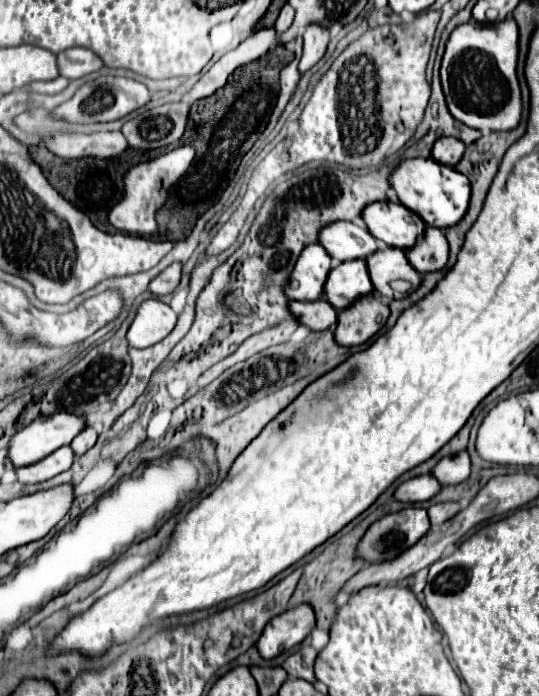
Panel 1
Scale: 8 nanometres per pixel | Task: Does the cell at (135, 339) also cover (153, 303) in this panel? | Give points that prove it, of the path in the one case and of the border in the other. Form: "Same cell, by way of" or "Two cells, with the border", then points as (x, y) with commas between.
Same cell, by way of (146, 321)

